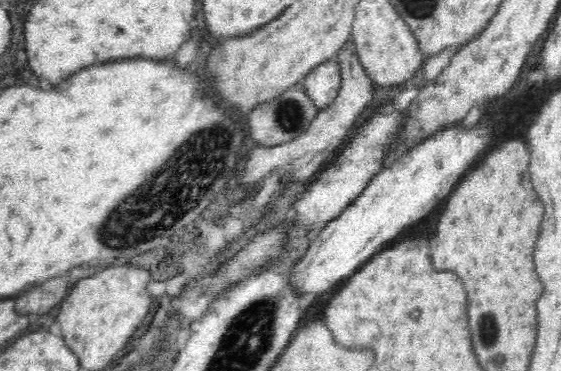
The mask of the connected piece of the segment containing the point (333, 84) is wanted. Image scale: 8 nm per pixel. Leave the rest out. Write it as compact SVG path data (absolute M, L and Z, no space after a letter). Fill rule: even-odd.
M332 59L314 67L302 81L314 105L322 110L338 96L342 76Z

